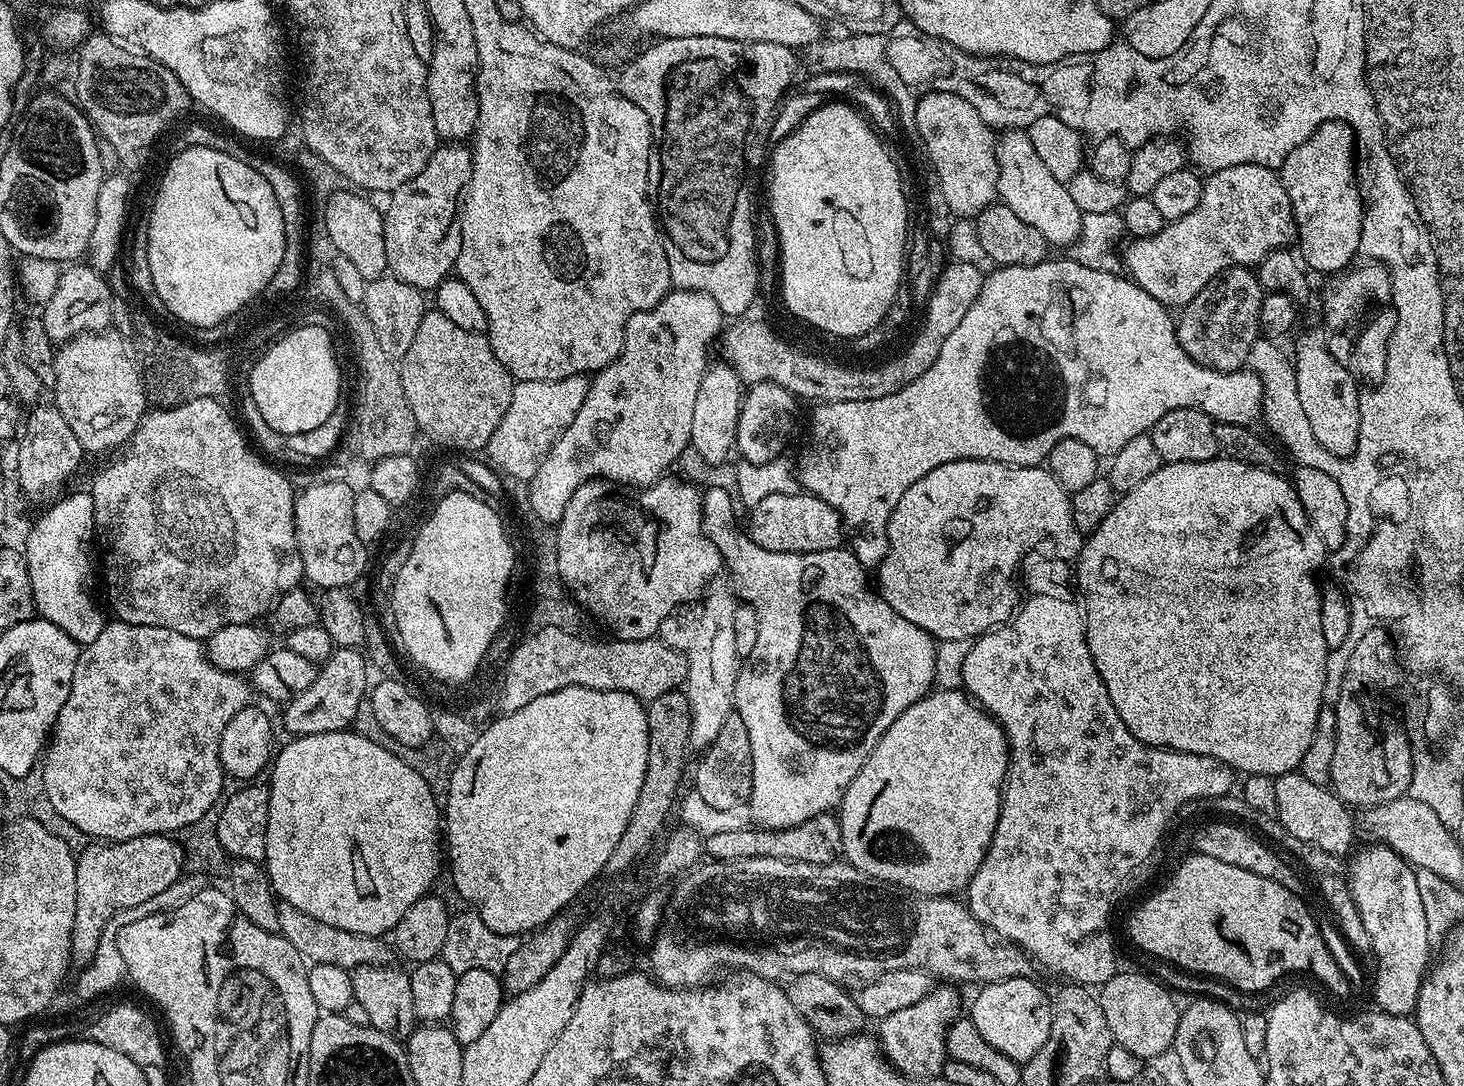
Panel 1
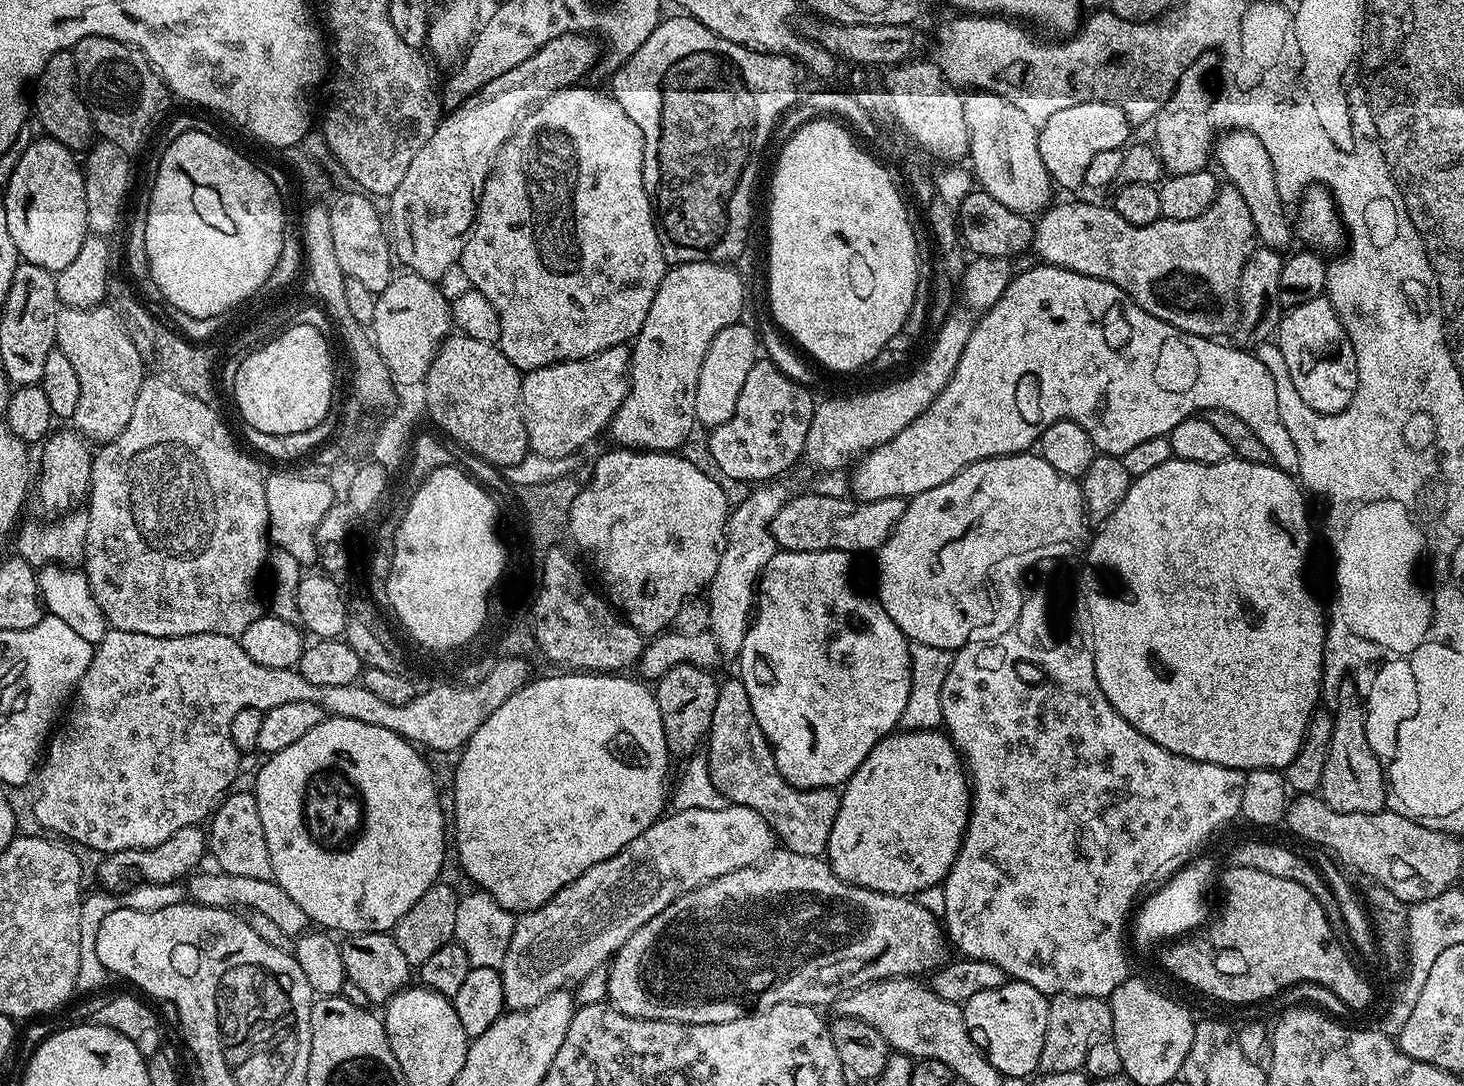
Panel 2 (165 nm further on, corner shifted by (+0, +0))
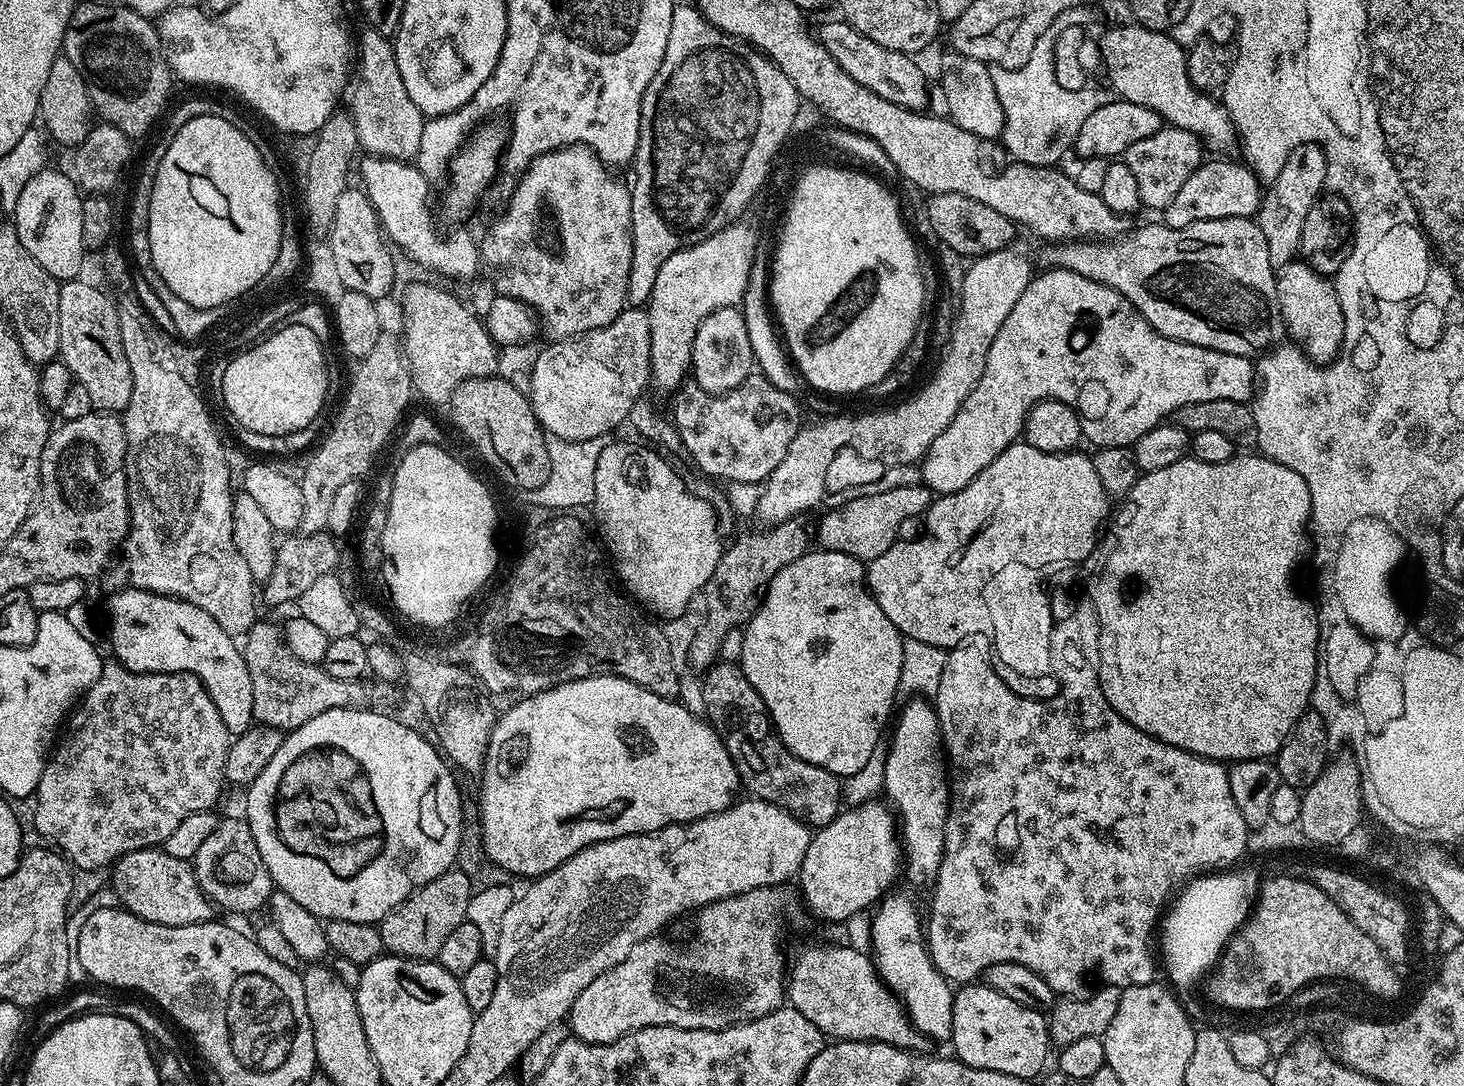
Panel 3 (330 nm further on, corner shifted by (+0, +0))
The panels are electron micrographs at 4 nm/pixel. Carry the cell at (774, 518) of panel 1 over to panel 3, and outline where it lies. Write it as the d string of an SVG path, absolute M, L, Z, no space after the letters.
M911 482L898 489L868 490L848 499L852 498L853 500L830 509L821 518L820 525L814 528L814 540L815 543L816 540L820 543L817 545L825 552L850 554L858 561L867 562L890 550L890 546L896 543L901 535L900 527L907 520L912 520L915 516L916 519L923 517L932 505L934 493L923 483Z

